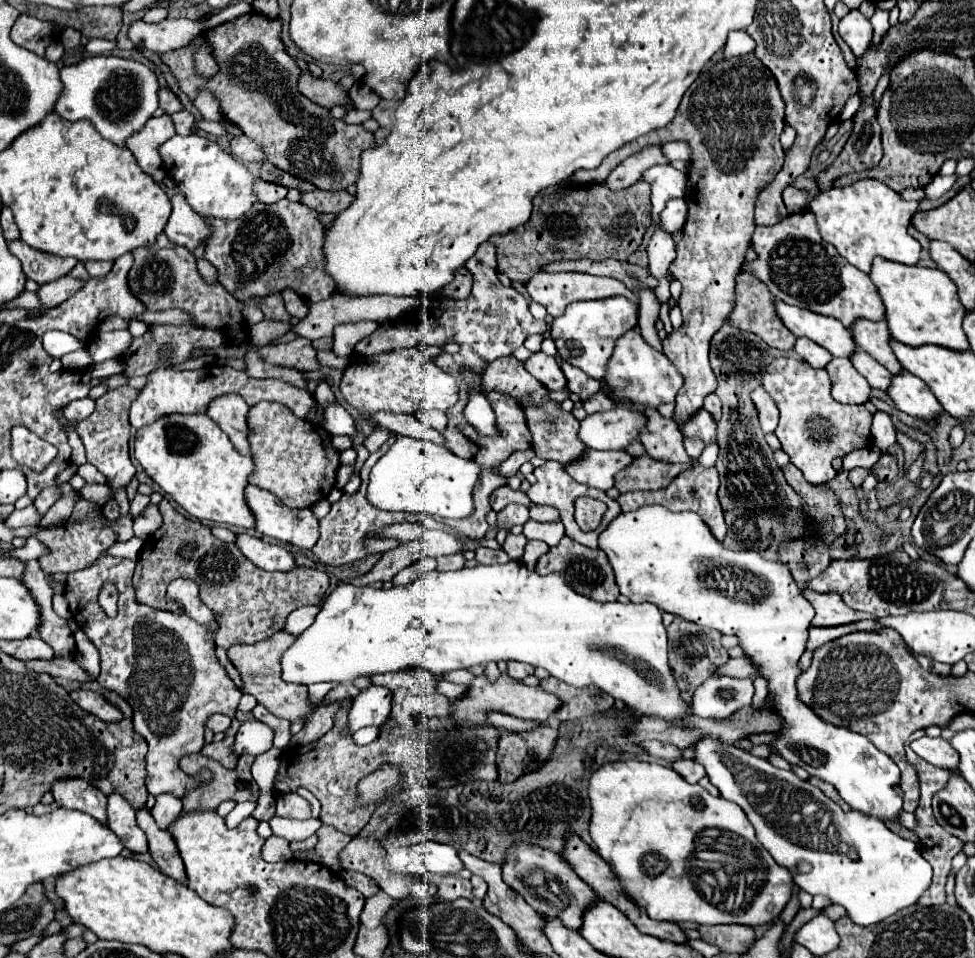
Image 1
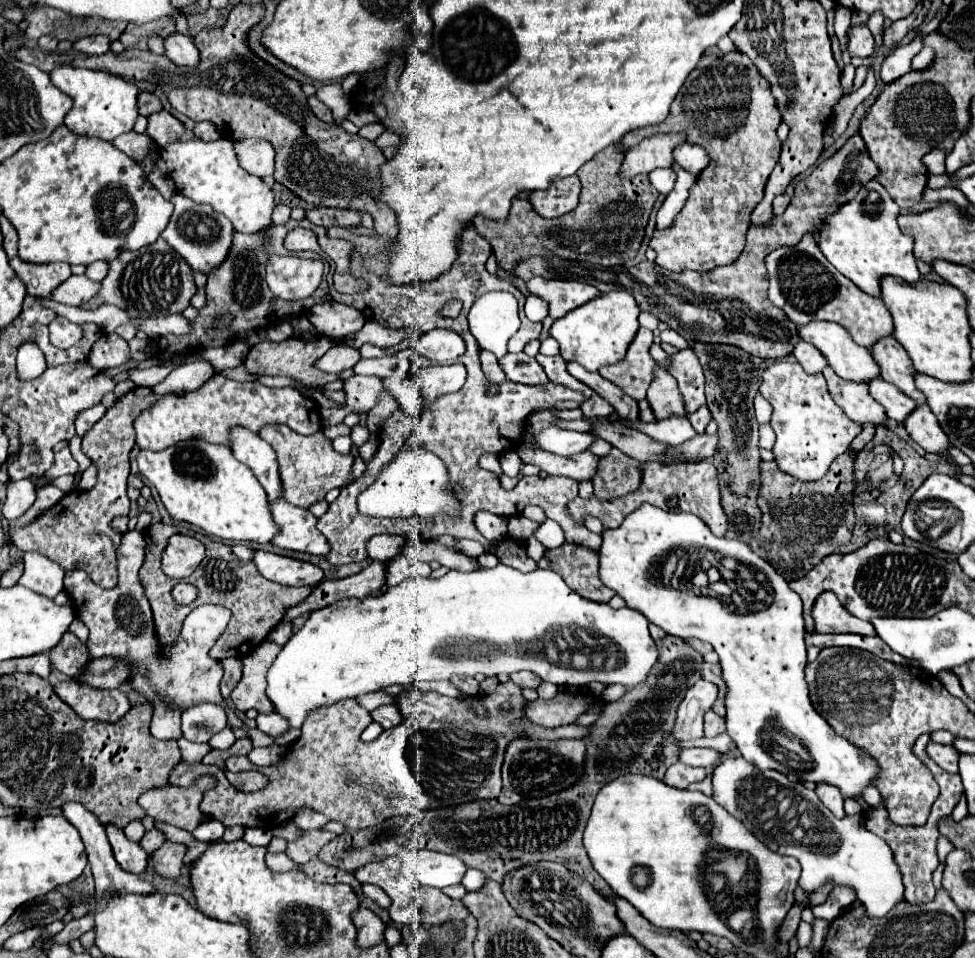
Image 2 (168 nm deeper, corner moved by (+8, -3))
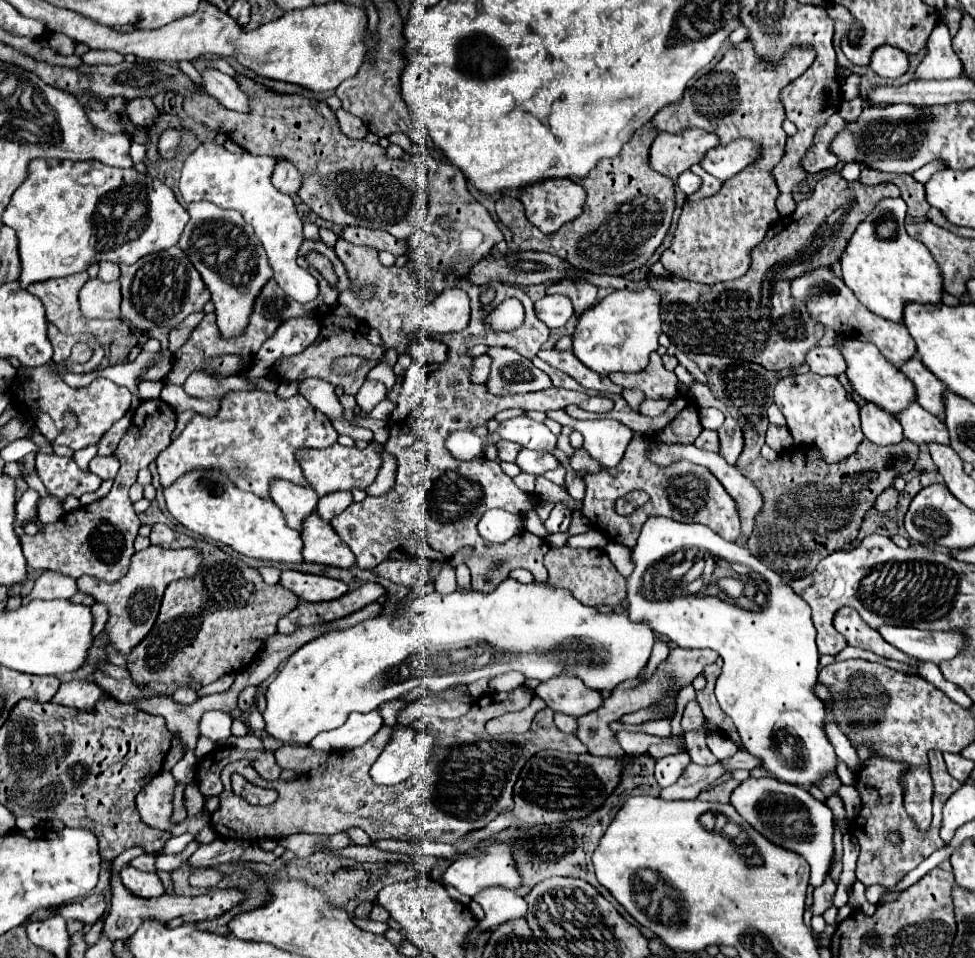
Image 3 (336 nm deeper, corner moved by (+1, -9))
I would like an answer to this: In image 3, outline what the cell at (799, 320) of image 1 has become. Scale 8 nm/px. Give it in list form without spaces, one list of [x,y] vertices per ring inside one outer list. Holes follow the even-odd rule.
[[[840,339],[836,343],[836,347],[840,349],[840,353],[842,353],[842,357],[844,357],[846,365],[848,365],[848,369],[846,369],[848,381],[850,381],[852,389],[862,399],[874,401],[876,405],[880,405],[882,409],[886,409],[892,415],[906,409],[916,399],[912,381],[908,381],[908,377],[904,373],[900,373],[892,363],[888,363],[884,359],[884,355],[876,349],[876,345],[864,343],[860,339]]]

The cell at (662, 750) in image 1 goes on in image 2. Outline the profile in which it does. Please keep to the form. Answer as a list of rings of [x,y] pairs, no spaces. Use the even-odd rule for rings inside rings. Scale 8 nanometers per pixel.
[[[683,749],[679,753],[679,761],[693,767],[713,767],[721,755],[723,753],[717,749]]]

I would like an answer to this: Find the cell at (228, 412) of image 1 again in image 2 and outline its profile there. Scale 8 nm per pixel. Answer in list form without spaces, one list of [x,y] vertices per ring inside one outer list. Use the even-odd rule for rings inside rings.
[[[235,427],[231,431],[233,435],[233,455],[241,463],[245,463],[257,481],[263,485],[267,491],[269,501],[281,499],[283,495],[283,485],[279,477],[279,467],[277,467],[277,455],[269,443],[265,443],[259,435],[253,435],[251,431],[245,431],[241,427]]]

